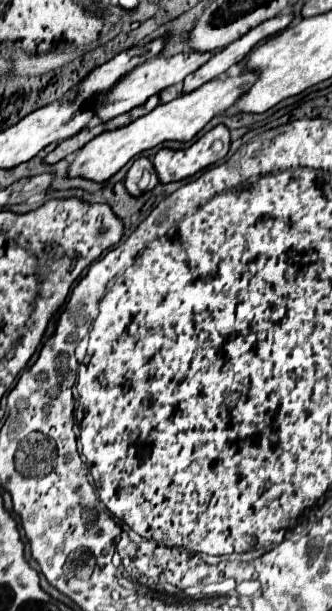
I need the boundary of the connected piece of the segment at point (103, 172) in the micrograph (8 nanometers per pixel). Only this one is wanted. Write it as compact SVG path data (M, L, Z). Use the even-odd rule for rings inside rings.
M236 74L236 76L226 76L224 80L214 78L186 96L178 96L176 100L172 100L168 104L156 106L150 114L130 122L124 128L96 136L80 152L76 152L72 164L68 166L68 176L102 184L108 178L112 178L130 158L138 156L144 150L150 150L150 148L154 148L162 142L170 142L170 140L174 140L174 142L192 140L216 114L222 114L224 110L228 110L228 106L234 104L240 98L240 94L244 94L244 90L248 90L252 80L256 80L256 74Z

